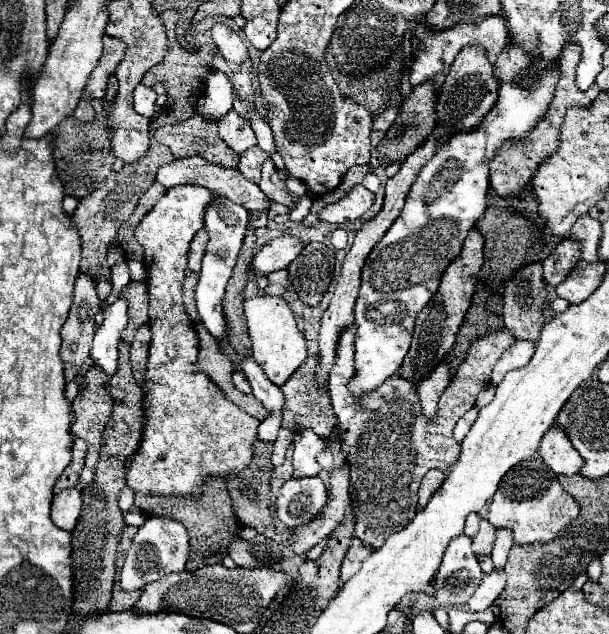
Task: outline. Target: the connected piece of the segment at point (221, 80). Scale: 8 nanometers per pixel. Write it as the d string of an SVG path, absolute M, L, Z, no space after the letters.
M211 70L207 78L207 90L205 98L199 98L195 104L195 110L205 120L219 120L221 114L227 114L227 110L233 108L233 86L227 80L227 76L219 70Z

